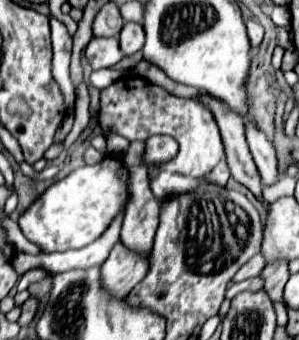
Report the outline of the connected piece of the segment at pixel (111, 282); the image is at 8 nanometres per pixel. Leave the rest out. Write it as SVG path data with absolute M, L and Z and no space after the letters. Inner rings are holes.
M118 243L112 247L110 257L102 265L102 285L116 297L124 297L130 293L148 273L150 269L150 253L138 255Z

